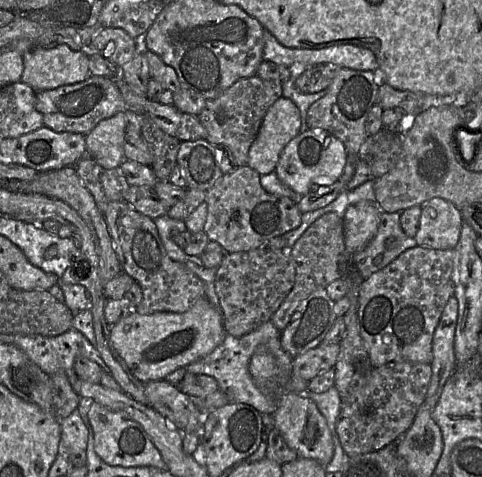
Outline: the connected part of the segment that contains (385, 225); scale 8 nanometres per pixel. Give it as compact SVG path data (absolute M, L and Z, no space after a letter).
M381 211L376 235L361 251L353 253L364 280L384 269L406 250L417 246L416 240L402 230L400 214Z

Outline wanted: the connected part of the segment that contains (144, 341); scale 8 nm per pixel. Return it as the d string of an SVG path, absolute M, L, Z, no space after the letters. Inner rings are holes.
M205 298L182 313L140 314L132 311L112 326L110 344L131 374L142 383L147 383L164 380L176 369L186 368L209 355L223 342L226 334L220 310Z

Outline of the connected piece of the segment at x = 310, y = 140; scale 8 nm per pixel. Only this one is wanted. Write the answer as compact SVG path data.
M308 129L286 145L275 171L284 185L304 196L319 186L330 186L338 181L343 174L347 159L346 148L338 138L323 129Z

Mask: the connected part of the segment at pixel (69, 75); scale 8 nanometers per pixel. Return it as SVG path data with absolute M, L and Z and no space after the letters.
M67 44L48 48L37 46L23 54L24 71L21 81L35 92L56 89L60 86L82 82L92 76L89 69L89 56L73 50Z

